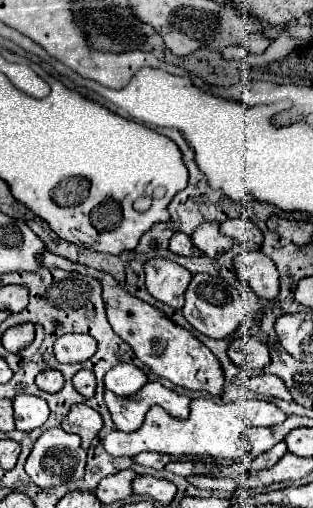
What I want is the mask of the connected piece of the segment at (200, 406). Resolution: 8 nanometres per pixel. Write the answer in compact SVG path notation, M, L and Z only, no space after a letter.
M192 400L192 410L186 420L178 420L164 412L160 406L152 406L144 418L144 424L134 432L112 430L104 438L104 448L112 456L136 456L140 452L160 452L178 456L216 456L236 458L236 448L244 448L242 434L252 426L276 426L286 420L286 414L272 402L264 400L236 400L230 404L216 404L214 400Z

